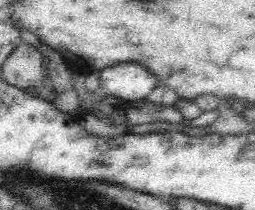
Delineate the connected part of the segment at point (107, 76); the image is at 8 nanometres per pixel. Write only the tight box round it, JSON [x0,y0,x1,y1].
[99,62,158,101]

